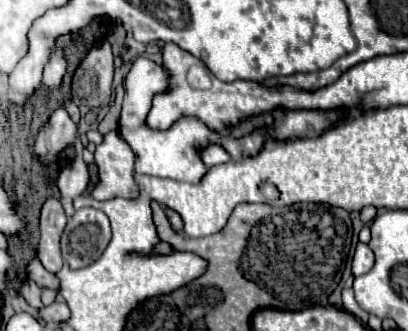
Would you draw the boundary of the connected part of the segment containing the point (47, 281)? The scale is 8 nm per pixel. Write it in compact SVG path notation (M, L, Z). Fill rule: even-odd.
M38 258L28 260L26 272L28 272L28 278L34 280L38 286L42 286L42 288L58 288L56 276L50 274L50 272L46 272L46 268L42 266L42 262Z

